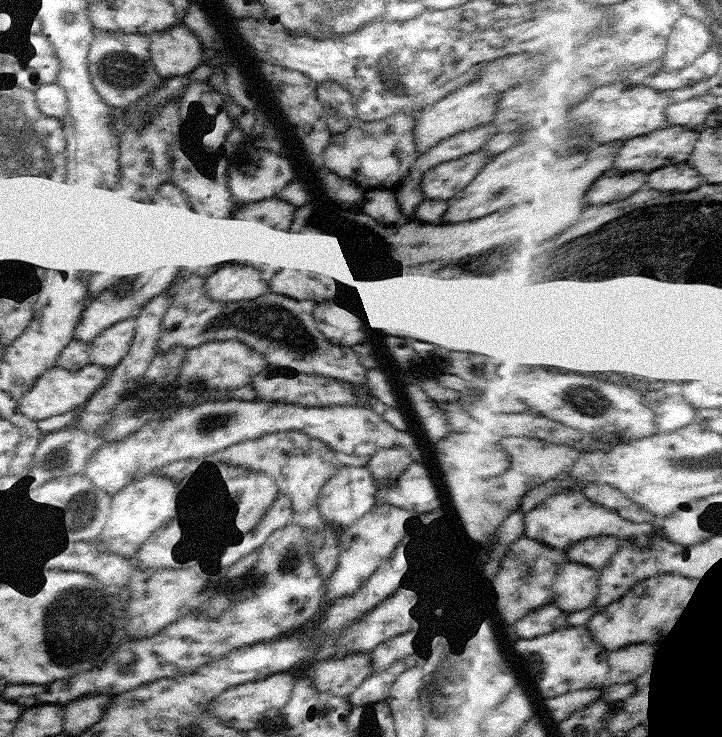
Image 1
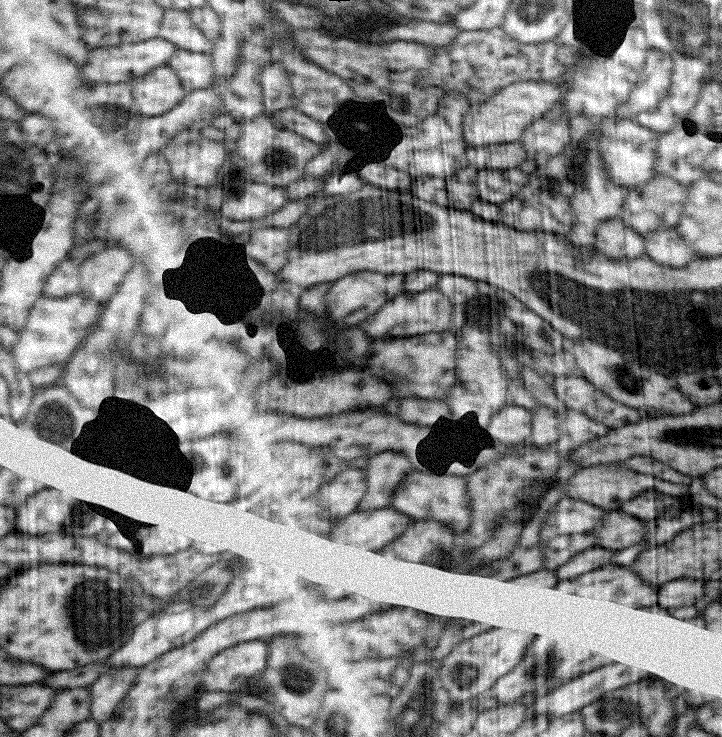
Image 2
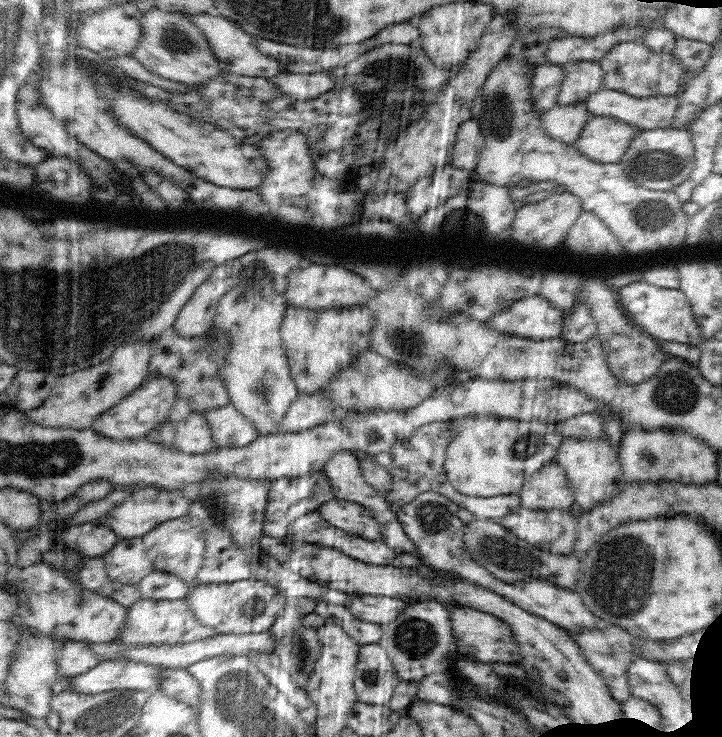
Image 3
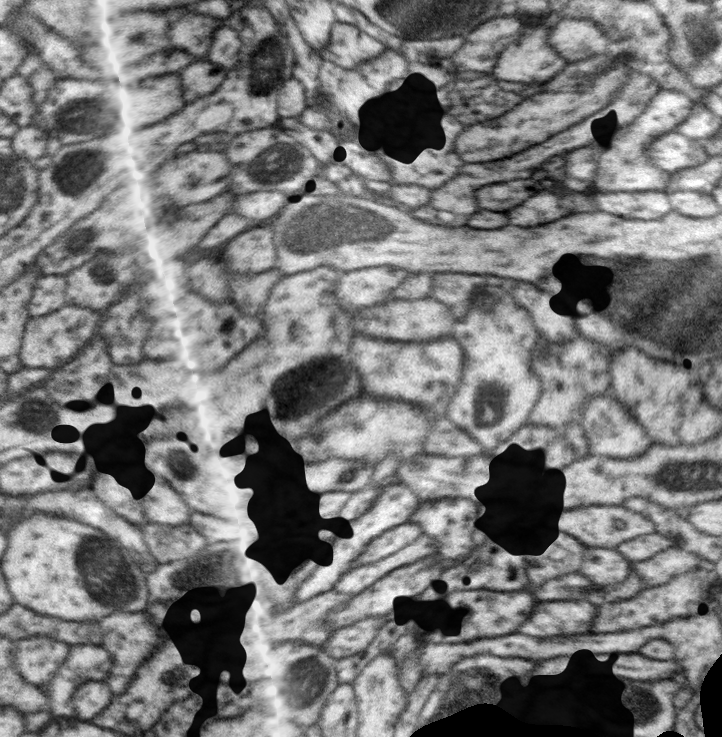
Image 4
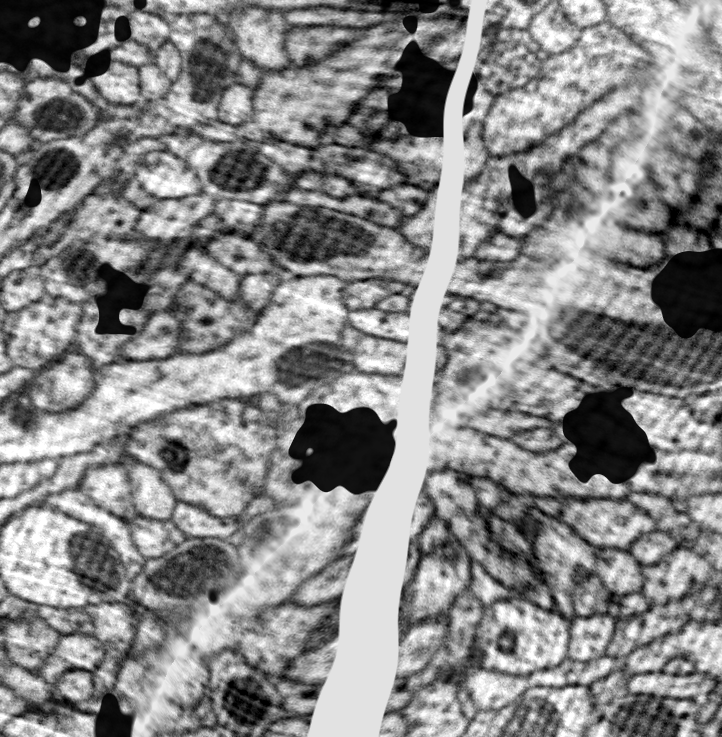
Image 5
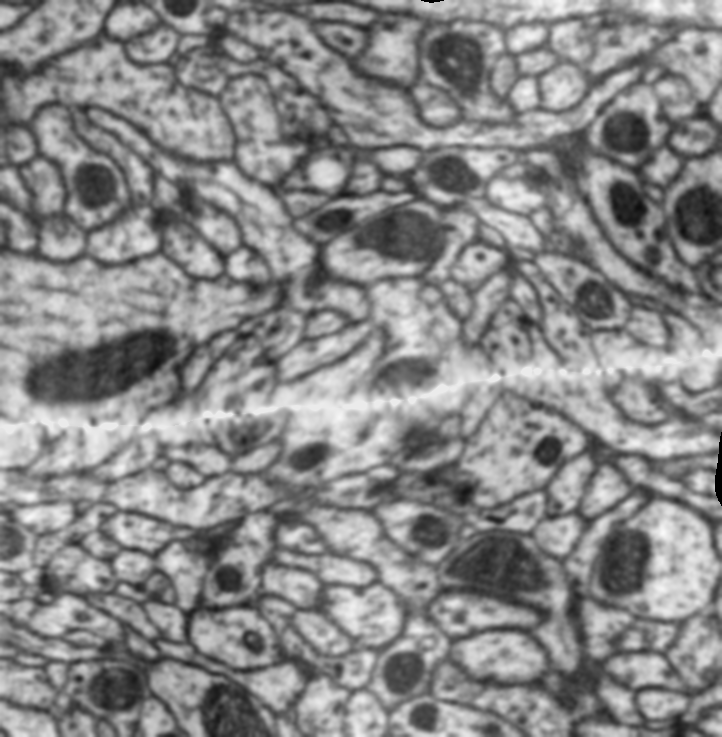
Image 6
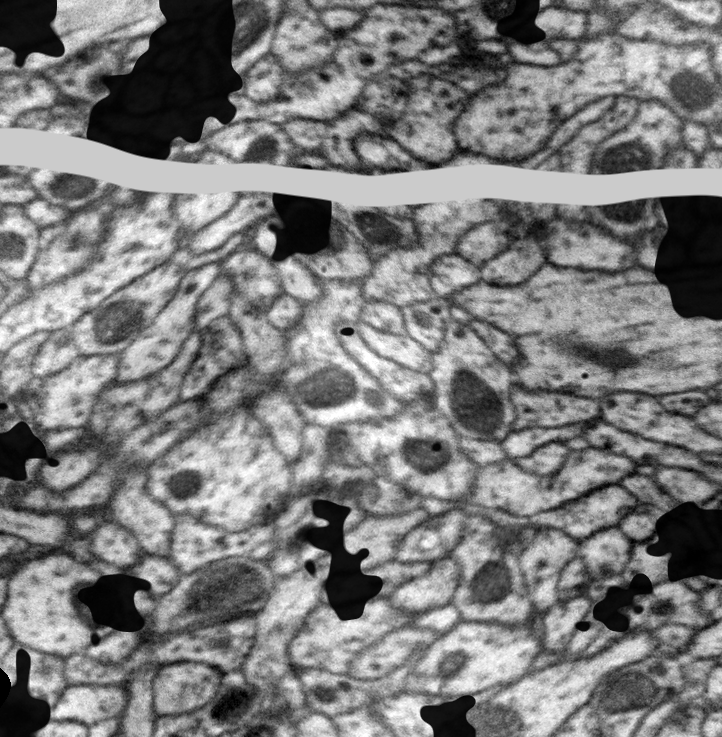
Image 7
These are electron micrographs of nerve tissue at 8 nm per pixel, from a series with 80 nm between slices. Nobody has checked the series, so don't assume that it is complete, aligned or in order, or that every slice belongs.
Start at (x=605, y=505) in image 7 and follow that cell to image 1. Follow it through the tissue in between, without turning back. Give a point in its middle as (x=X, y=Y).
(x=567, y=518)

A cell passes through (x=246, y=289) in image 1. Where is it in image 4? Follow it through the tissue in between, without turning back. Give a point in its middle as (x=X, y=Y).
(x=252, y=293)

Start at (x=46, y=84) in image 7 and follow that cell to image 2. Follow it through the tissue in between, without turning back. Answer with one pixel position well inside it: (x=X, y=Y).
(x=0, y=44)

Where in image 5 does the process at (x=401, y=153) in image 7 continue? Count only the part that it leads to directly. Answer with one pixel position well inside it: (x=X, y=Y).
(x=366, y=169)

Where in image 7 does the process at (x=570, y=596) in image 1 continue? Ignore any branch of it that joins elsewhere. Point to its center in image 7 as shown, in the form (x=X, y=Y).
(x=606, y=553)

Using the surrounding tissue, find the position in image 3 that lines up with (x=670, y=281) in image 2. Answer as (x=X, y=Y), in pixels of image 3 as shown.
(x=50, y=250)

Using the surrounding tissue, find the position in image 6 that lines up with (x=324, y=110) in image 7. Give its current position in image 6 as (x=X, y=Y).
(x=370, y=138)

